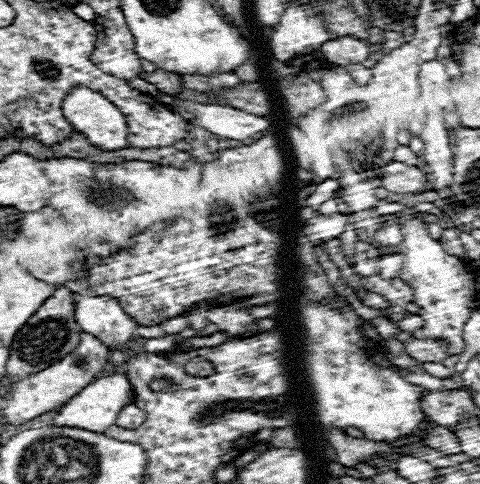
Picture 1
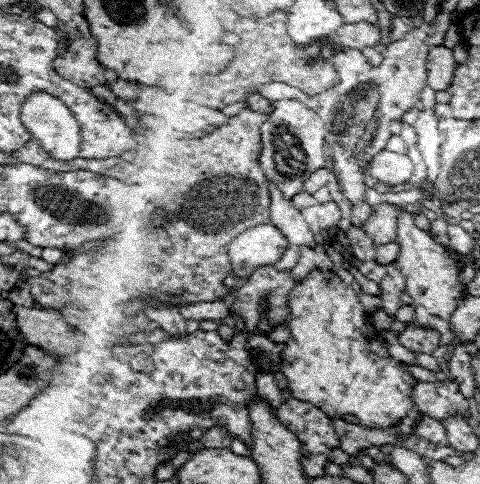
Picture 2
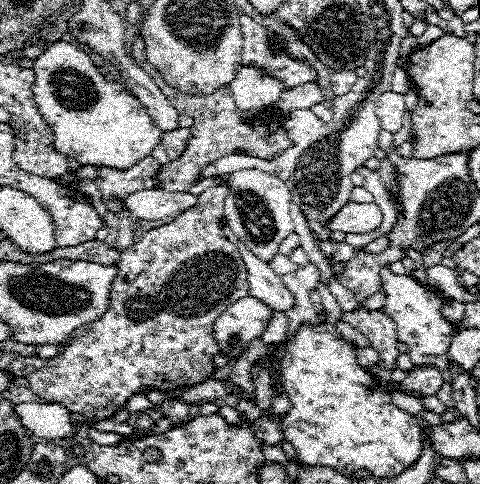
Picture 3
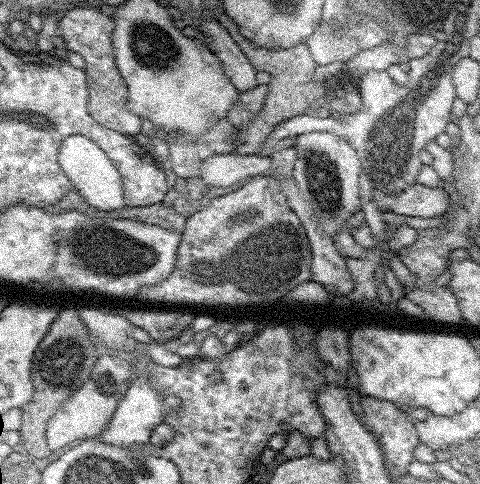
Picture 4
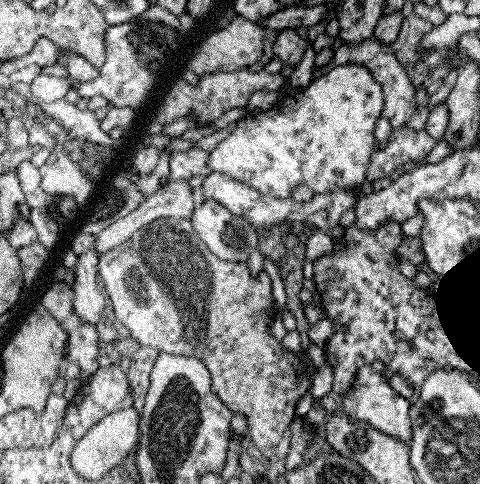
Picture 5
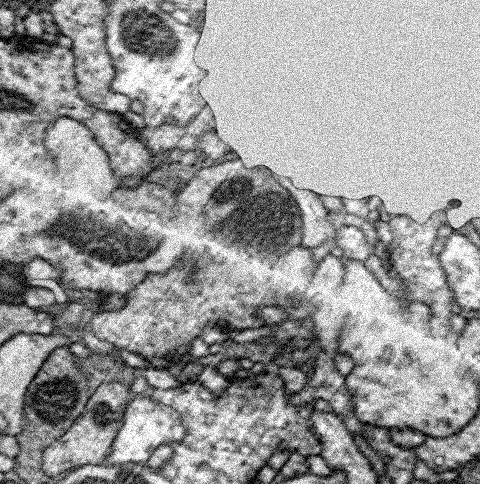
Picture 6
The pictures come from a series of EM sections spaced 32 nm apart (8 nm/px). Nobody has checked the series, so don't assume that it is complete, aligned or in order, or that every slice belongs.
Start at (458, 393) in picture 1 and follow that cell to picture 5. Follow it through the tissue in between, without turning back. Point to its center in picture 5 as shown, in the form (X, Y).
(356, 18)

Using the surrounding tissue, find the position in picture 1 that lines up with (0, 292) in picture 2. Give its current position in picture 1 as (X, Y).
(58, 280)

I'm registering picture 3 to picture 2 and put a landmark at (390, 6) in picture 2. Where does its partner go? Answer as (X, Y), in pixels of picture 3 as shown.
(332, 60)

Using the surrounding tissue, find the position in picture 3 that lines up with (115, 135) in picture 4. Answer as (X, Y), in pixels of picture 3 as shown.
(43, 180)

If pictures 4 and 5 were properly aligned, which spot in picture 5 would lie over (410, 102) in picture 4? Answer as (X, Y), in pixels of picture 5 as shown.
(68, 144)

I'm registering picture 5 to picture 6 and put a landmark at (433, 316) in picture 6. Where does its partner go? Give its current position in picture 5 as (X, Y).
(265, 87)

